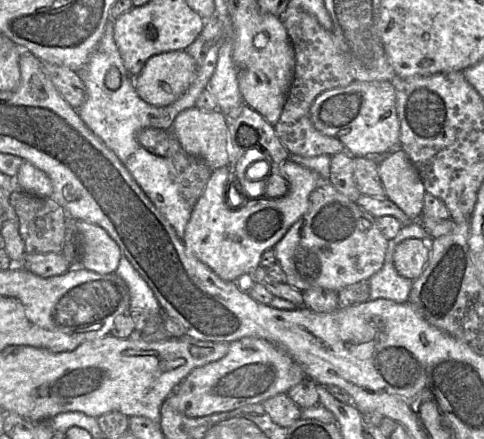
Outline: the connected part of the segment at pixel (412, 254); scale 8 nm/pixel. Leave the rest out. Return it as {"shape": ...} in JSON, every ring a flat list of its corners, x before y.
{"shape":[[408,238,395,247,393,263,399,275,415,281,422,274,430,255,428,242,417,238]]}

